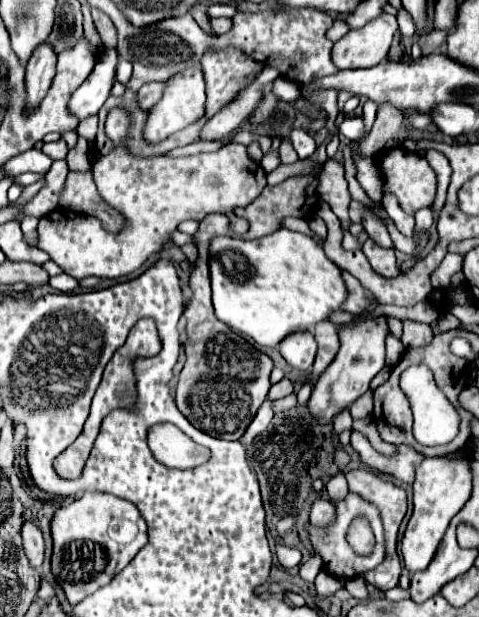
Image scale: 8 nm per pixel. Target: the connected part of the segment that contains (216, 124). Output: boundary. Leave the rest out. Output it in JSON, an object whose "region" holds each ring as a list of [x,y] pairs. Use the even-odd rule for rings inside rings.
{"region":[[[265,67],[265,69],[261,71],[261,75],[257,77],[257,81],[253,81],[251,87],[247,87],[245,91],[241,91],[229,105],[221,107],[219,113],[209,119],[209,123],[207,123],[205,129],[203,129],[201,139],[213,141],[213,139],[217,139],[217,137],[227,135],[229,131],[233,131],[235,127],[239,127],[243,121],[247,121],[247,115],[251,115],[251,113],[257,109],[259,97],[263,95],[263,93],[261,93],[261,87],[263,87],[265,83],[271,83],[271,81],[277,79],[277,77],[279,77],[279,73],[277,73],[275,69]]]}

